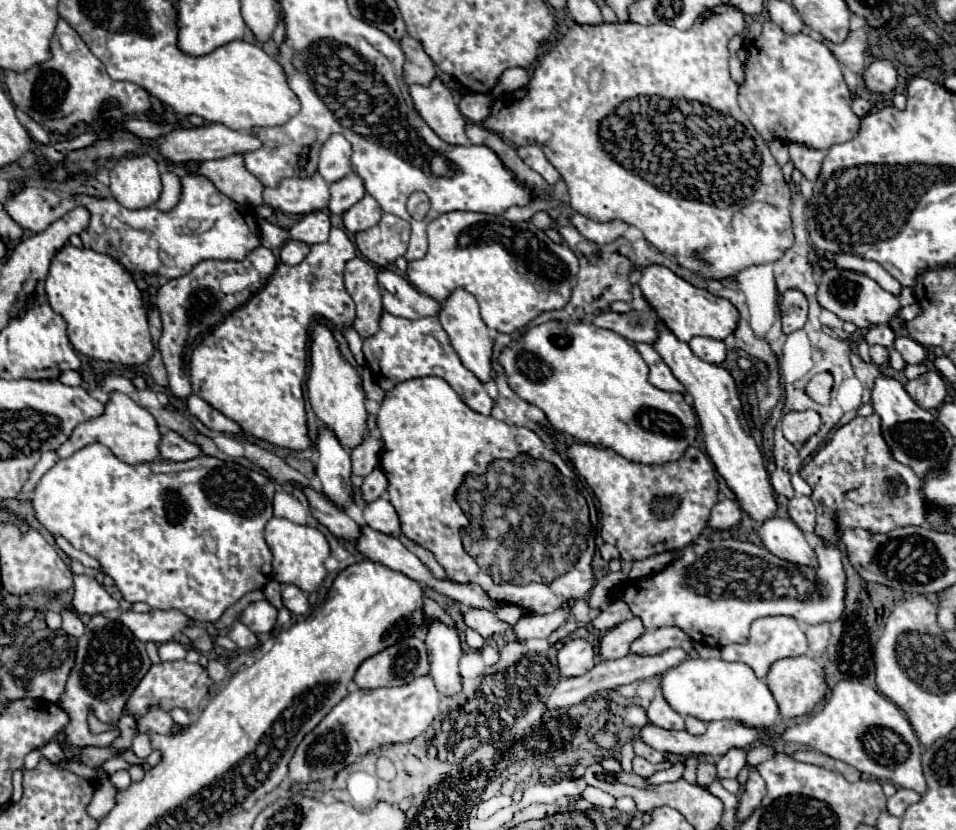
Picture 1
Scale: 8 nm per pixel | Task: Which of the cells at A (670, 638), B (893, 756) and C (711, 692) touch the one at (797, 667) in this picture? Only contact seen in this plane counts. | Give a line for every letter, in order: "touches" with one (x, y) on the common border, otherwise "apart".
A: apart
B: touches (806, 715)
C: touches (773, 697)

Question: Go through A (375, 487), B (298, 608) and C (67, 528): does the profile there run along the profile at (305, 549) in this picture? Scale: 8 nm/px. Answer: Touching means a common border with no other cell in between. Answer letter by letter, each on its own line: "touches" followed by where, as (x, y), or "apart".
A: apart
B: touches (297, 587)
C: touches (268, 547)

